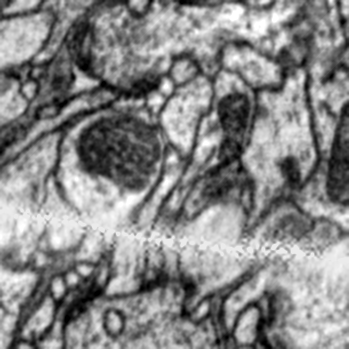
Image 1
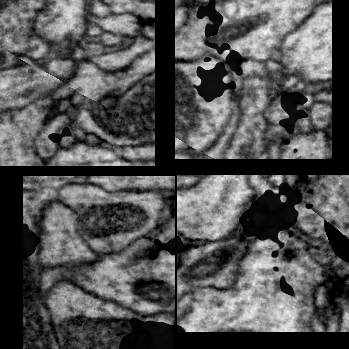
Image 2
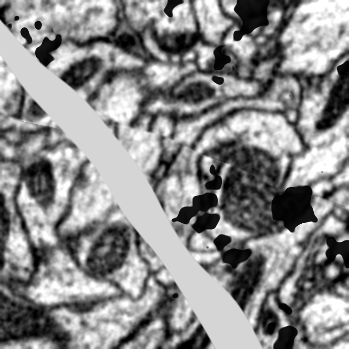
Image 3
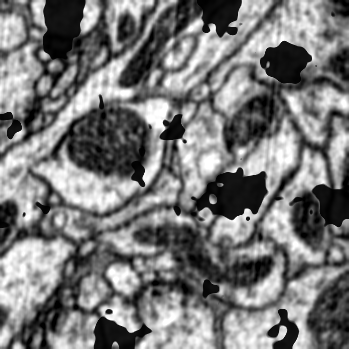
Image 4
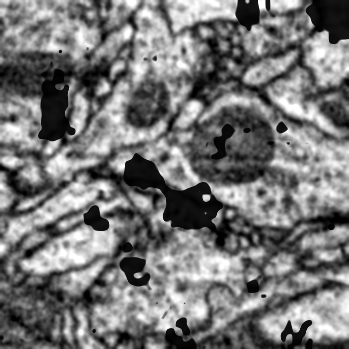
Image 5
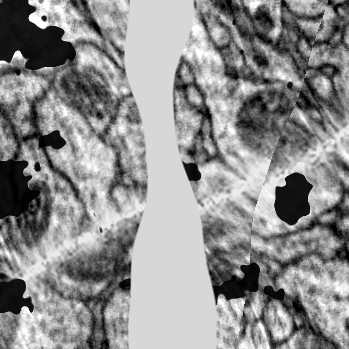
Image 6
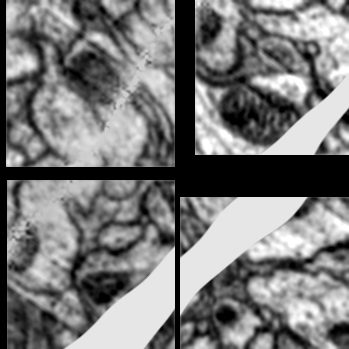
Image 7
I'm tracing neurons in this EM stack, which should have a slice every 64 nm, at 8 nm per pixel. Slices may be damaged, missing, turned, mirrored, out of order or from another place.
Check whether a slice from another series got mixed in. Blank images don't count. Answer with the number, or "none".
5

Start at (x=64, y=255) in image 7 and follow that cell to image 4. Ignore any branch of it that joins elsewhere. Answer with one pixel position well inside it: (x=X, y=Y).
(x=297, y=220)

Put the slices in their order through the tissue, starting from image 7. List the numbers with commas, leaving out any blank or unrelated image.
7, 6, 4, 3, 2, 1

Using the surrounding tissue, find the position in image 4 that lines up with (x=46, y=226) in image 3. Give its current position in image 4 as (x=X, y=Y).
(x=305, y=158)

